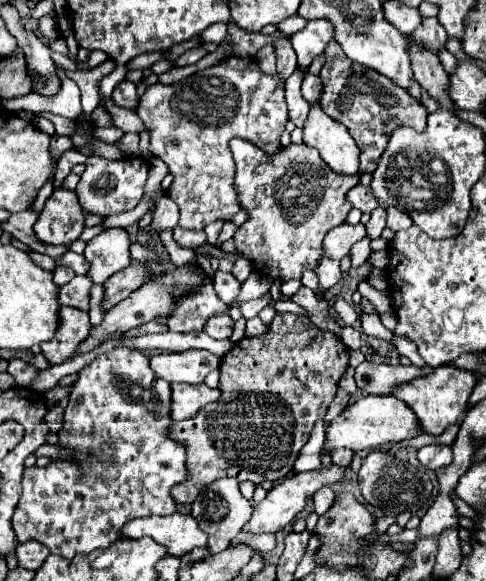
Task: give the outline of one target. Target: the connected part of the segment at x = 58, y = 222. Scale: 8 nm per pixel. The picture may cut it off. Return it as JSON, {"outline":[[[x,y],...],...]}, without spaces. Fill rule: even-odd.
{"outline":[[[54,189],[48,197],[34,233],[42,243],[70,247],[84,231],[84,211],[74,191]]]}

